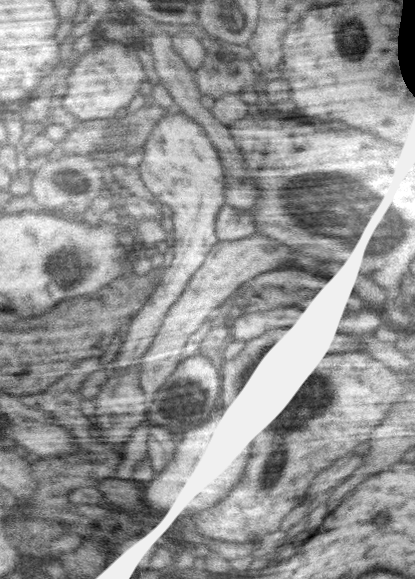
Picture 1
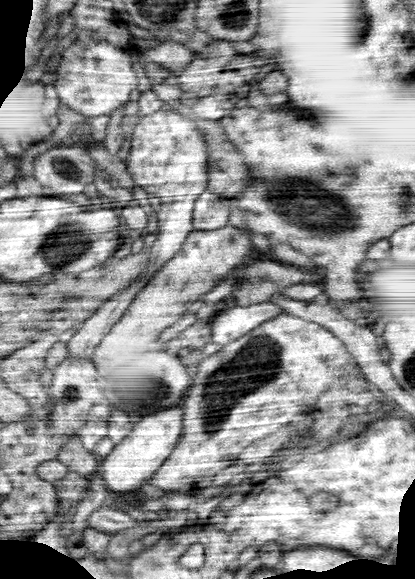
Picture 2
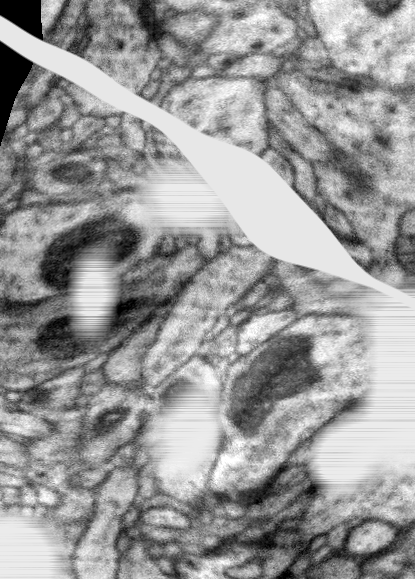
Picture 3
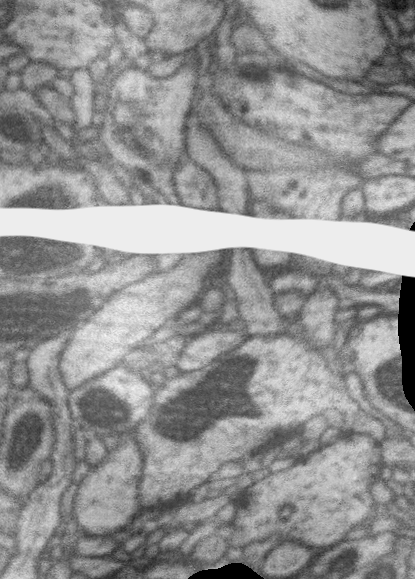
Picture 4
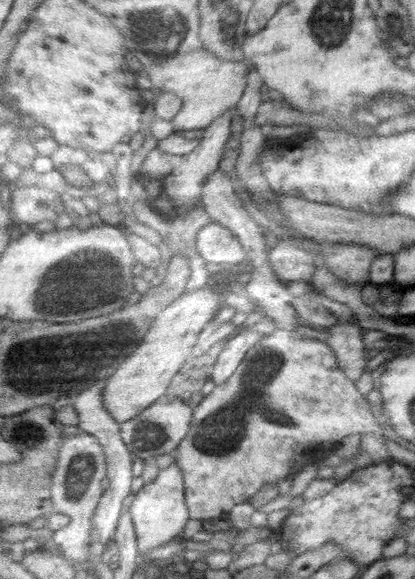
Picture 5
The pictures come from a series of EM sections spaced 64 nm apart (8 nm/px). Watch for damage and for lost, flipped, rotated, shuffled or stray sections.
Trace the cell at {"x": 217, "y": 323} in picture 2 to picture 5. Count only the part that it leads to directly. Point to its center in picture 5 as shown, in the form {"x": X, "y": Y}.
{"x": 234, "y": 354}

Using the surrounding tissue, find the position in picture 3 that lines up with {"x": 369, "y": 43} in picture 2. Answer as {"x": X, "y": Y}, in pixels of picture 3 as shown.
{"x": 399, "y": 17}

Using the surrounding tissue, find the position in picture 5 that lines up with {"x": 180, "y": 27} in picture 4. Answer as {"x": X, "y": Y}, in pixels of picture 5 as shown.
{"x": 207, "y": 102}

